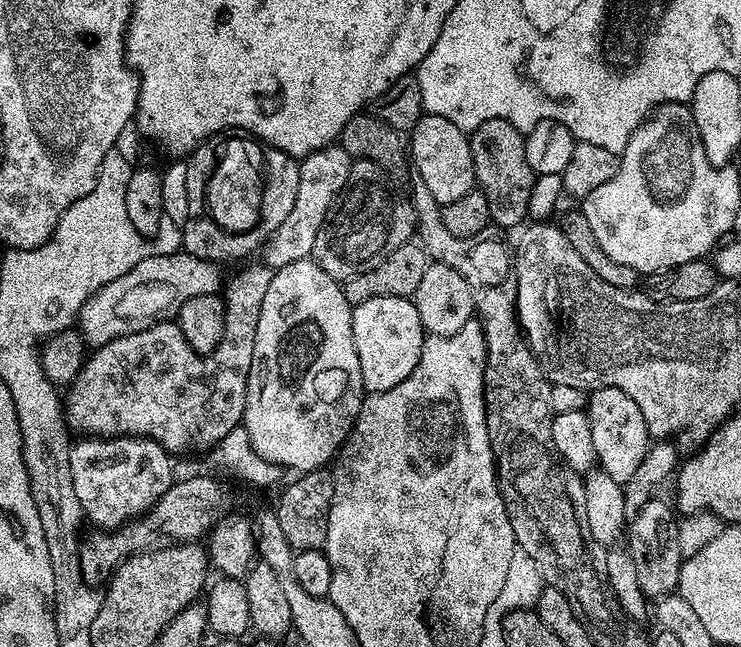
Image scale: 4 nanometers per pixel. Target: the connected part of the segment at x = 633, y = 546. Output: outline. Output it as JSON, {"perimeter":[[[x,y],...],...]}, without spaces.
{"perimeter":[[[659,498],[648,500],[646,506],[642,506],[631,517],[626,528],[626,544],[634,558],[638,578],[646,582],[647,595],[652,598],[669,595],[680,579],[682,555],[679,550],[678,516],[673,505],[669,501],[668,504]]]}

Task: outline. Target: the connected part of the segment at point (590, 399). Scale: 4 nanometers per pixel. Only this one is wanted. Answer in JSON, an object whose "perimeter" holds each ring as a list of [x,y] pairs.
{"perimeter":[[[598,388],[587,397],[586,411],[590,418],[590,431],[594,438],[594,450],[596,451],[596,463],[614,482],[627,484],[630,478],[634,478],[634,470],[642,466],[642,458],[646,458],[650,447],[650,437],[646,418],[642,418],[642,410],[638,410],[638,405],[630,394],[626,394],[617,388]]]}

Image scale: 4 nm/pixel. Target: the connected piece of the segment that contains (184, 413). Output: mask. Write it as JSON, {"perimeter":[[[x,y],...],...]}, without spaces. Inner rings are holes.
{"perimeter":[[[257,262],[249,266],[245,272],[236,272],[232,277],[227,277],[226,283],[222,288],[224,298],[224,337],[218,347],[208,356],[200,356],[186,342],[179,324],[172,320],[164,320],[160,324],[150,326],[146,330],[138,330],[138,334],[126,334],[119,336],[114,342],[106,342],[101,348],[95,349],[85,359],[80,372],[66,388],[66,399],[63,401],[65,421],[73,433],[87,434],[92,438],[103,438],[106,436],[144,436],[151,440],[157,440],[165,450],[173,454],[188,454],[191,448],[208,448],[218,445],[224,439],[227,432],[232,428],[241,425],[244,418],[244,407],[246,406],[246,386],[248,385],[250,364],[254,358],[254,330],[258,330],[258,314],[262,314],[262,298],[266,298],[266,289],[270,286],[270,278],[273,269],[263,262]],[[116,359],[120,359],[120,392],[116,392]]]}

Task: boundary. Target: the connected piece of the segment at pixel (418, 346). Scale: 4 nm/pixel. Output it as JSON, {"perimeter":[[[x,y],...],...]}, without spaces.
{"perimeter":[[[409,297],[370,298],[355,305],[352,309],[352,329],[365,393],[390,390],[390,386],[398,386],[398,382],[410,378],[414,366],[418,366],[418,358],[422,358],[426,333],[415,303]]]}

